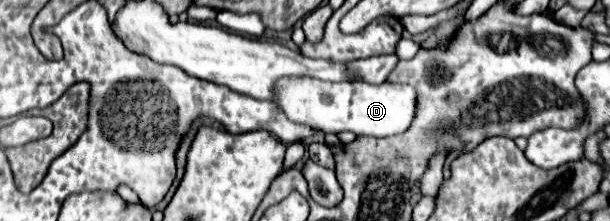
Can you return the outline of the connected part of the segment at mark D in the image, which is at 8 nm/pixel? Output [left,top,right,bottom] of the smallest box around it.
[272,77,416,137]

